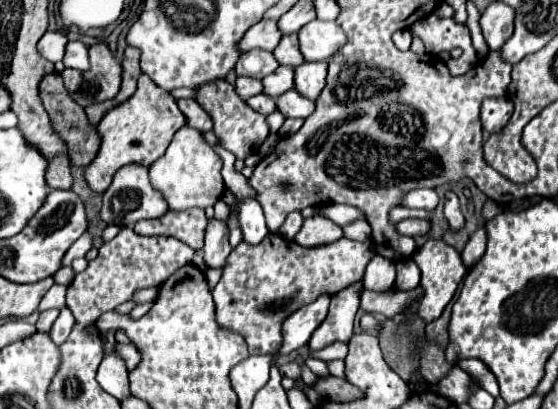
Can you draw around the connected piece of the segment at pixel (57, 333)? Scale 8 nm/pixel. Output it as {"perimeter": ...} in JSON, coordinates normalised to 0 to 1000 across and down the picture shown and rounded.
{"perimeter":[[[115,753],[115,758],[108,763],[108,773],[104,773],[104,782],[97,787],[93,807],[90,807],[93,836],[104,841],[104,846],[108,846],[111,836],[118,836],[118,826],[122,826],[122,817],[125,817],[129,797],[133,797],[133,773],[125,768],[125,758]]]}

